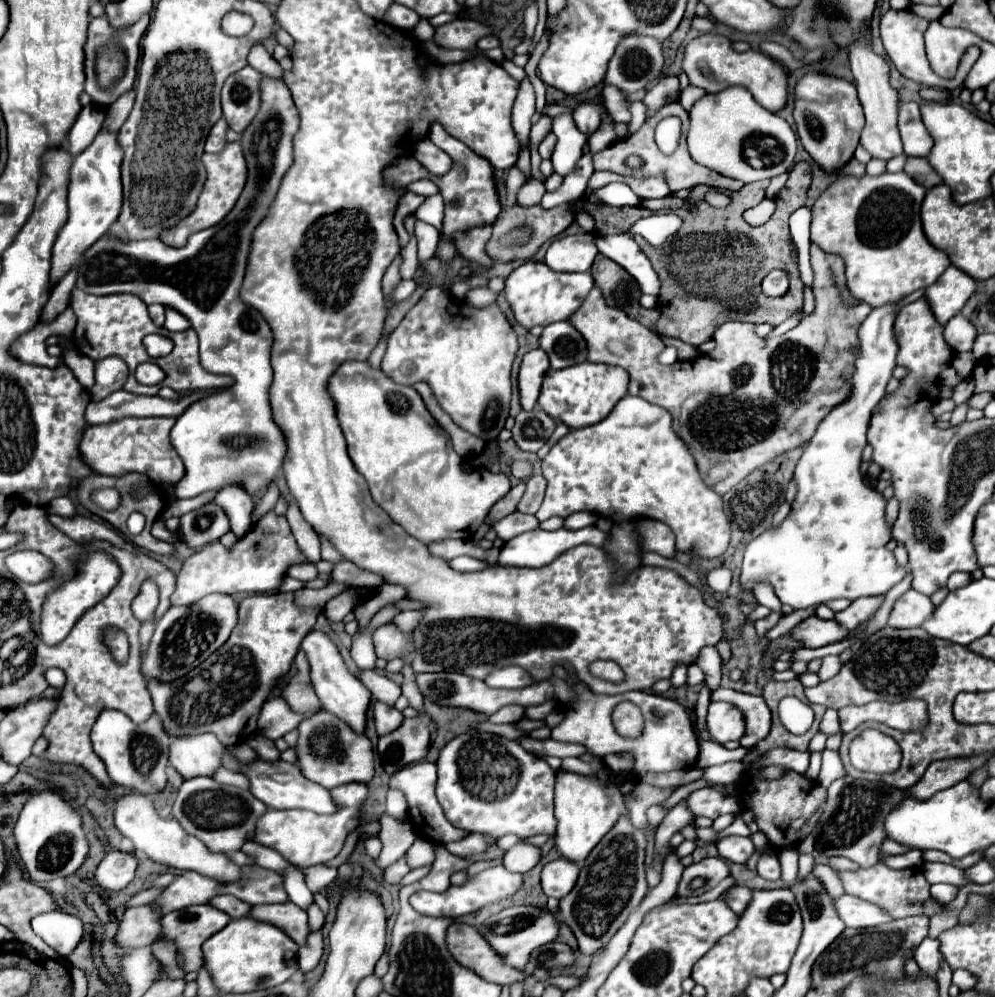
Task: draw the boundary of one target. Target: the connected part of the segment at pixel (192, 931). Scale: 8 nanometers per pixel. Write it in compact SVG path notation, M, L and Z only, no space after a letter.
M209 904L205 906L189 906L183 908L179 912L169 912L167 916L161 918L161 938L163 940L171 940L177 948L177 954L181 954L181 968L183 972L195 972L197 968L203 966L203 954L201 954L201 944L213 936L215 932L219 932L221 928L225 928L229 924L229 916Z

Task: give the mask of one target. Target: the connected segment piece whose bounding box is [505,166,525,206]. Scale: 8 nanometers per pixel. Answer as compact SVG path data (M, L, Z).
M513 166L511 170L509 170L509 174L507 174L507 206L513 206L517 200L515 200L515 194L517 194L517 190L521 188L521 184L525 182L525 174L517 168L517 166Z

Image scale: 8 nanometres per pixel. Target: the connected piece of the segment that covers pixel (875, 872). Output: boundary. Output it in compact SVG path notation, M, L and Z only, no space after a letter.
M877 864L867 870L855 870L855 872L841 872L841 880L845 886L845 892L851 896L857 896L861 900L873 902L887 910L895 920L897 918L907 918L907 916L935 916L943 912L943 906L933 904L929 888L931 884L925 880L923 872L917 868L907 868L907 870L891 870L883 864Z

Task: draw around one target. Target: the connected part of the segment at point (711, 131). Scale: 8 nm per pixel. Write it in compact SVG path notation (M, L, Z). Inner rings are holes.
M729 86L719 94L705 94L691 106L687 146L697 164L749 184L789 172L797 136L781 116L757 104L747 88Z

